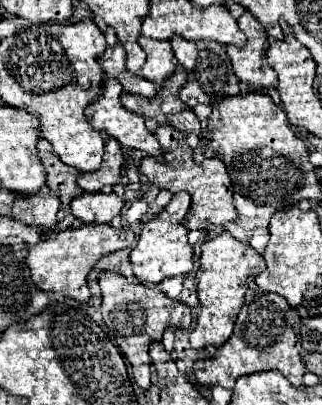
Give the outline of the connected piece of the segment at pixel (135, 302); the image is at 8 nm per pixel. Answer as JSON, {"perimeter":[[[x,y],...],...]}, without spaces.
{"perimeter":[[[104,271],[98,277],[98,283],[102,287],[102,315],[104,323],[108,327],[108,335],[116,337],[116,345],[126,355],[128,363],[132,365],[132,373],[136,383],[142,389],[150,387],[150,357],[148,357],[148,345],[152,339],[162,339],[162,333],[166,327],[190,327],[190,307],[182,301],[174,301],[166,297],[158,287],[154,285],[142,285],[138,281],[126,279],[120,273]]]}

